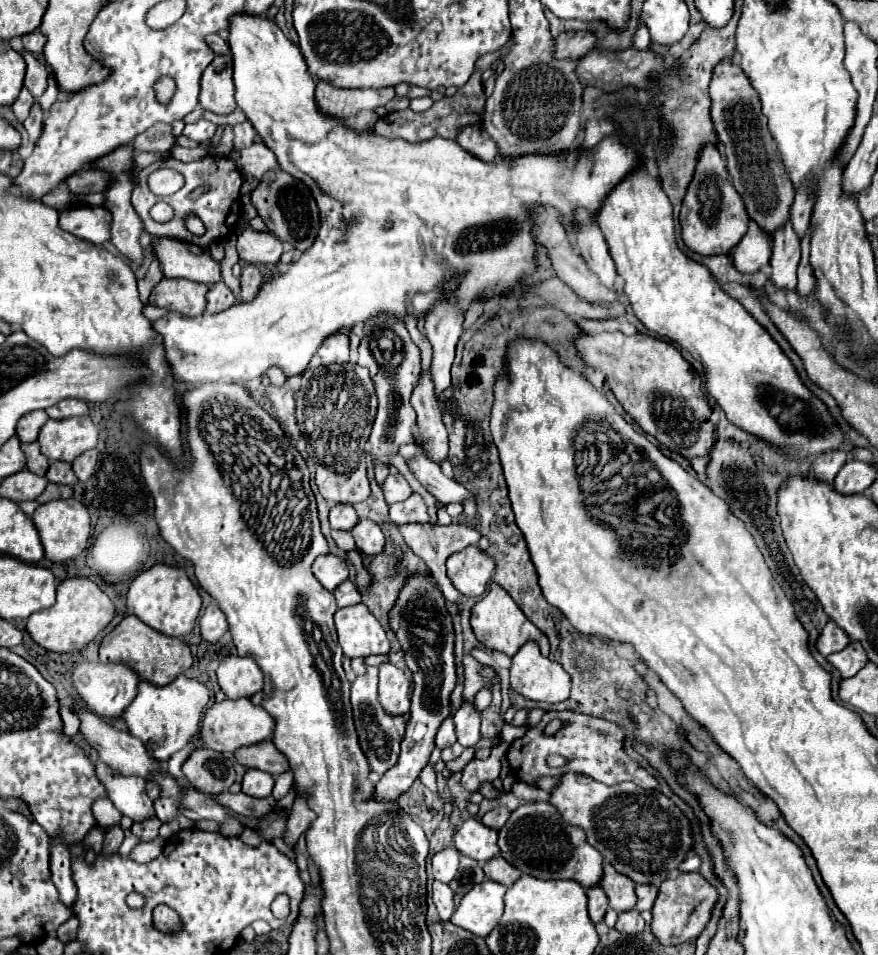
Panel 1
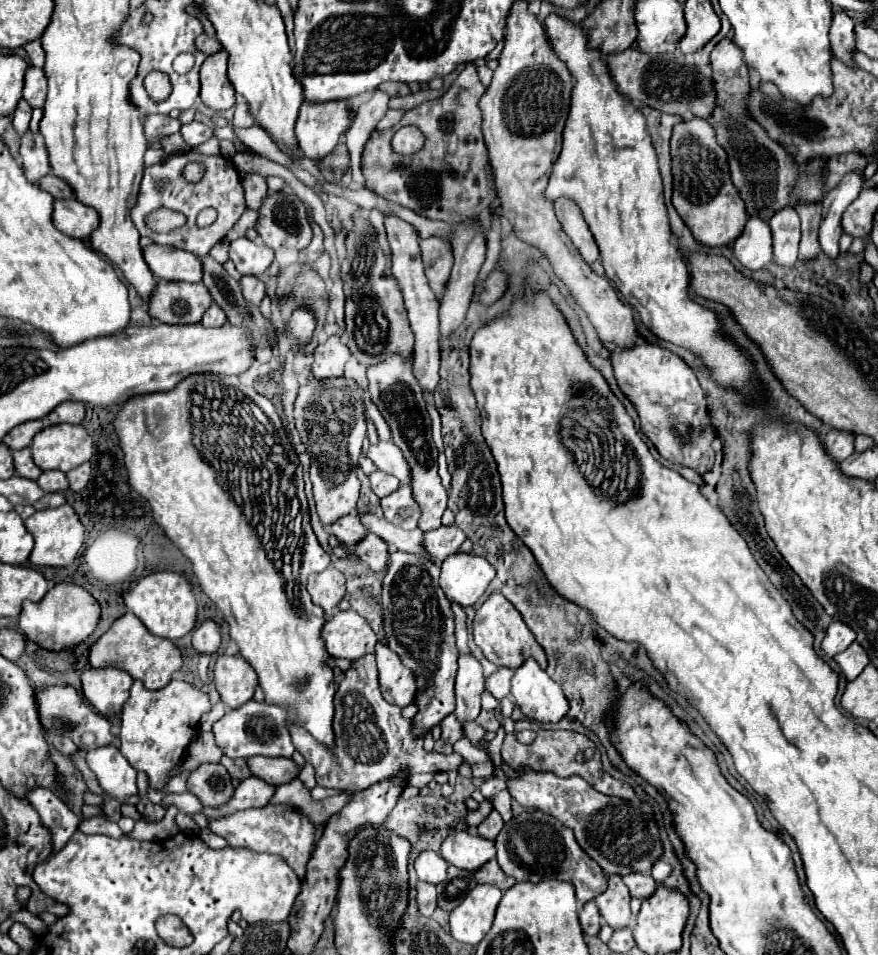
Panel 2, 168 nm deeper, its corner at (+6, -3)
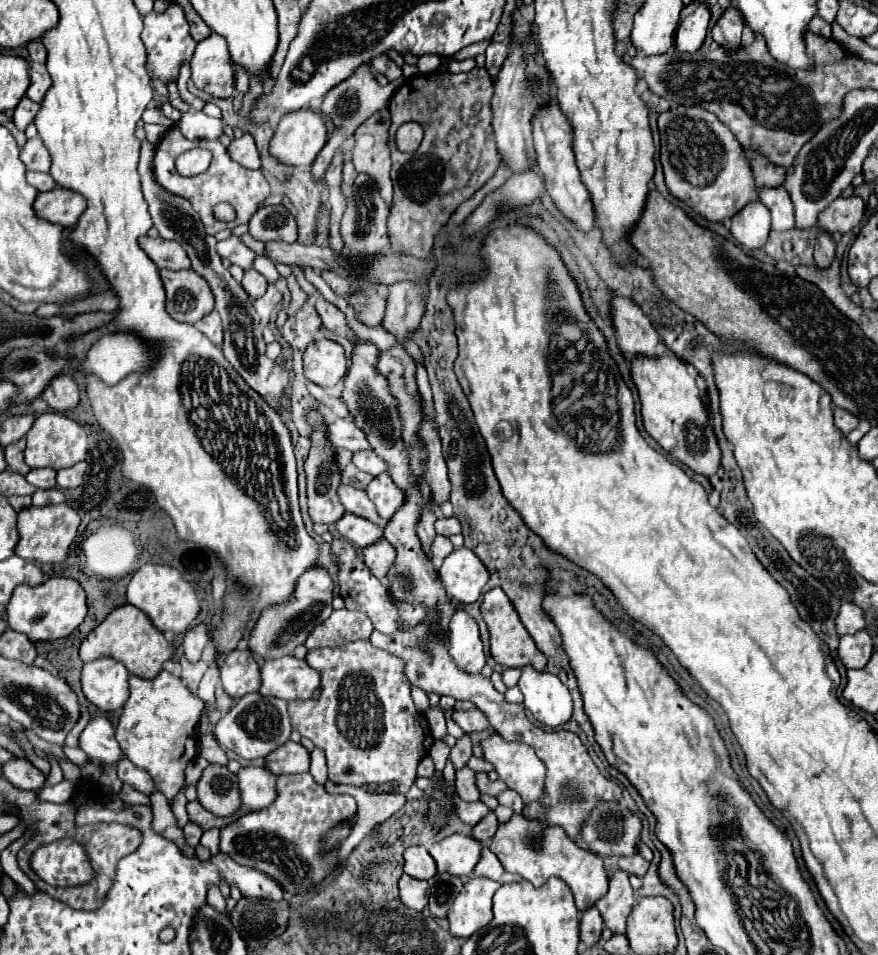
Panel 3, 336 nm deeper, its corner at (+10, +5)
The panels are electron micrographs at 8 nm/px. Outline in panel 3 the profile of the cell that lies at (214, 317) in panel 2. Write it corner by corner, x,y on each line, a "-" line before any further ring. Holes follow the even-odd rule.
210,311
196,323
198,331
202,331
214,345
222,345
222,323
218,311

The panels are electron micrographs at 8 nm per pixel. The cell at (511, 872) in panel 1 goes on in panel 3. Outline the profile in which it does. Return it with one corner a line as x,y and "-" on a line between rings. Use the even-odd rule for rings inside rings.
484,847
482,859
480,859
478,865
474,867
474,877
488,877
488,879
494,879
494,881
498,881
498,883
508,883
508,881
520,879
518,875
512,875
512,873
504,871
504,867
500,865
498,857
494,857
488,847

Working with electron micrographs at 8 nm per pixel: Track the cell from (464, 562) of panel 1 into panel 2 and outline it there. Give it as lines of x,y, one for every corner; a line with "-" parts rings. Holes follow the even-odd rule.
454,553
442,561
440,587
446,597
462,607
474,605
494,579
494,567
472,553

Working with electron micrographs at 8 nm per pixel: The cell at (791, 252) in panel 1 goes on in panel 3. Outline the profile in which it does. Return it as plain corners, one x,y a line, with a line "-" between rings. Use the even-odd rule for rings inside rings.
784,187
778,189
760,189
760,201
772,213
772,229
774,231
792,231
794,229
794,207
790,203
790,195

